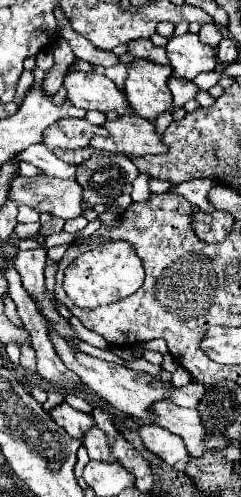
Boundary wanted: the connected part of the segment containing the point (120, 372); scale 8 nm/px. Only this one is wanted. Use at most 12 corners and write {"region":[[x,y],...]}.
{"region":[[53,334],[59,358],[117,410],[149,418],[169,384],[69,350]]}

